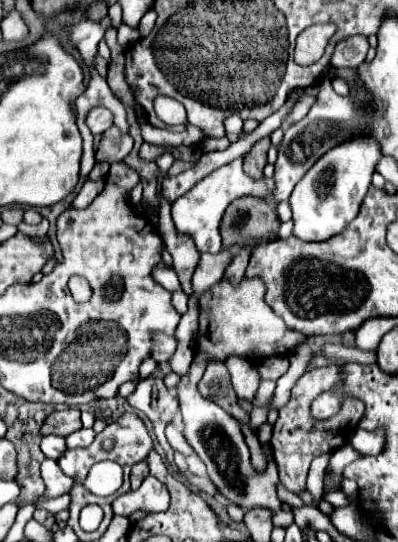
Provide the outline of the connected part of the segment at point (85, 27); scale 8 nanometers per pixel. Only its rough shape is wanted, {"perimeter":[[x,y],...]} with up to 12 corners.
{"perimeter":[[109,16],[69,28],[81,58],[91,62],[97,44],[111,28]]}

